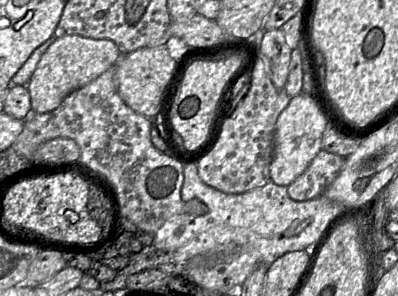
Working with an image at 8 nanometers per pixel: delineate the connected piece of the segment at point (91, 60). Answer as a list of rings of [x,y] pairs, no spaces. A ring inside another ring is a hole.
[[[80,35],[58,38],[46,50],[27,83],[33,112],[46,113],[55,110],[70,93],[87,85],[115,65],[120,56],[121,50],[109,39],[93,39]]]

